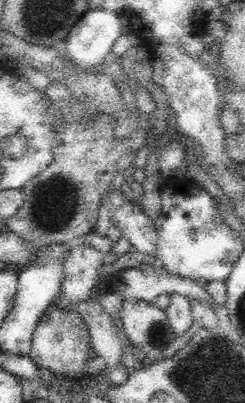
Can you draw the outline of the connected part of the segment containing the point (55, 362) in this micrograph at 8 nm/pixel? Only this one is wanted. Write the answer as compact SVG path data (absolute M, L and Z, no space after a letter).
M52 304L40 317L40 321L33 333L31 348L28 354L32 357L37 367L48 369L54 378L71 378L83 375L83 368L90 361L89 329L86 322L78 312L72 315L66 312L67 308L58 308Z

